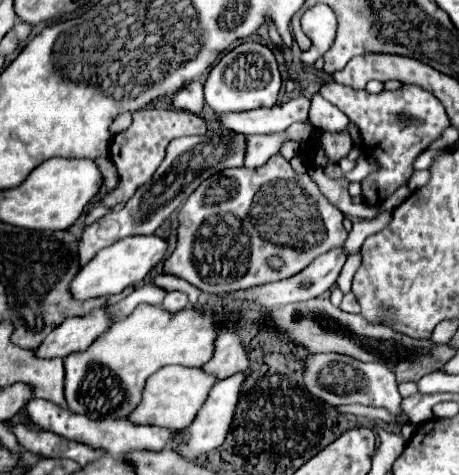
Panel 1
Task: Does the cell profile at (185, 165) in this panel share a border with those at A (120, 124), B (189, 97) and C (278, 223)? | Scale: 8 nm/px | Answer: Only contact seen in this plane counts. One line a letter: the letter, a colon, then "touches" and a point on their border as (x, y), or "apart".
A: apart
B: apart
C: touches (203, 181)

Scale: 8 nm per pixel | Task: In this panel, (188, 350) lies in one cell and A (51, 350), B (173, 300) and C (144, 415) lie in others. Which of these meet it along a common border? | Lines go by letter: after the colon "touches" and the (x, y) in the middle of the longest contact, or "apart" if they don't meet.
A: touches (90, 343)
B: touches (172, 311)
C: touches (153, 374)

